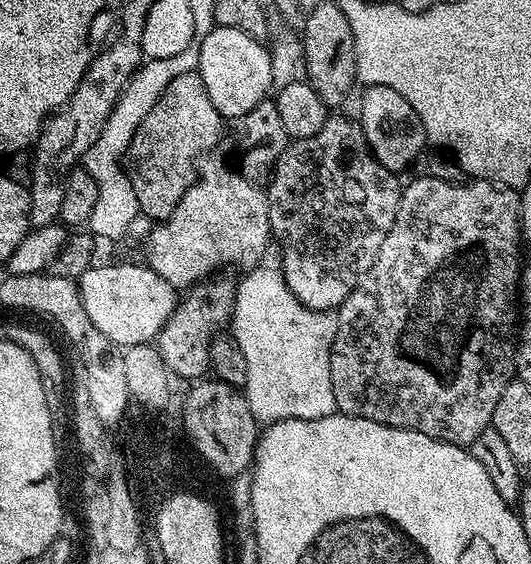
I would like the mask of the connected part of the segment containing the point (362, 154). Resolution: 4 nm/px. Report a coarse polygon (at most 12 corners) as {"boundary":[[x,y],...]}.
{"boundary":[[332,114],[265,194],[281,274],[334,312],[397,217],[399,179]]}

